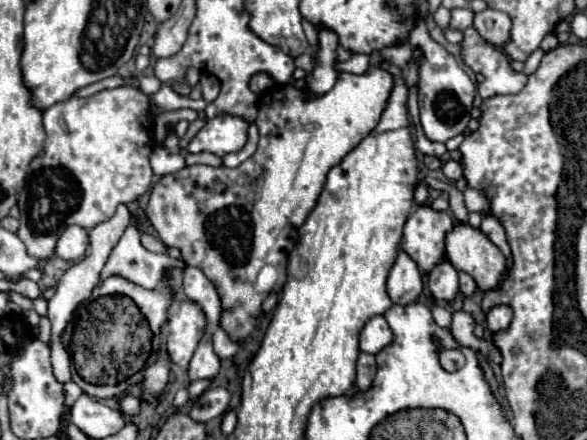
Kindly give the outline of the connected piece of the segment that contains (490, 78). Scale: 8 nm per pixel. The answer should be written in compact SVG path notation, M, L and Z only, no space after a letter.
M473 26L463 32L463 58L465 64L483 74L483 82L479 84L481 98L491 98L497 94L517 94L525 84L527 76L523 72L513 72L509 66L509 58L501 48L487 44Z

